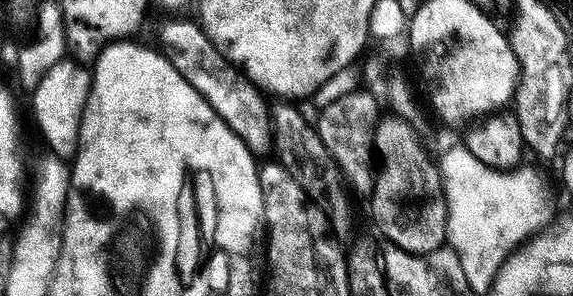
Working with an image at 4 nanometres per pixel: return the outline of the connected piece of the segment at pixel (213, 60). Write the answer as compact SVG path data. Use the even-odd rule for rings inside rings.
M169 17L157 31L160 50L166 59L179 69L181 76L223 117L223 121L249 146L254 156L262 157L274 150L273 128L270 126L270 108L259 88L245 78L205 35L200 22Z

